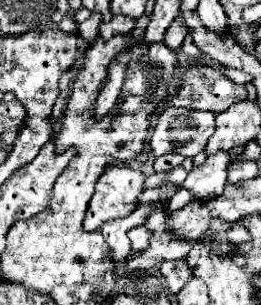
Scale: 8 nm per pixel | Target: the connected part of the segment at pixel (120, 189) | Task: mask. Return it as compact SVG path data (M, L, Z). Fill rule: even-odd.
M108 166L96 182L90 206L84 216L84 230L94 232L104 222L128 216L144 190L146 176L128 166Z

